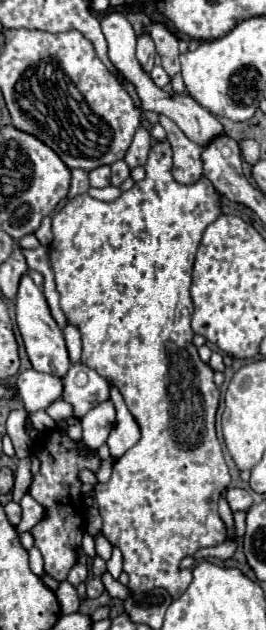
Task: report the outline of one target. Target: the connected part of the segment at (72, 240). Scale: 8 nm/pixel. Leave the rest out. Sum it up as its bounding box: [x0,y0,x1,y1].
[50,142,230,598]

